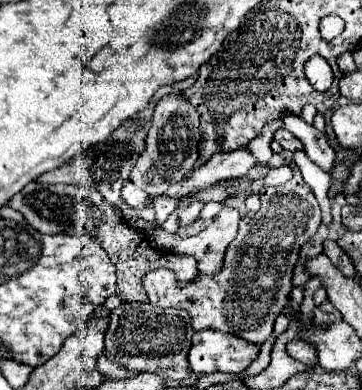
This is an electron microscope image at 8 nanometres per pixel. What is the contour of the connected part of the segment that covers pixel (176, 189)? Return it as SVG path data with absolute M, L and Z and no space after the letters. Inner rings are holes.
M238 148L234 152L214 154L214 158L210 158L210 162L194 168L180 182L172 184L164 192L164 196L180 200L180 198L184 198L184 196L188 196L192 192L204 190L204 188L214 186L214 184L218 184L222 180L242 178L254 164L256 164L256 158L246 148Z

